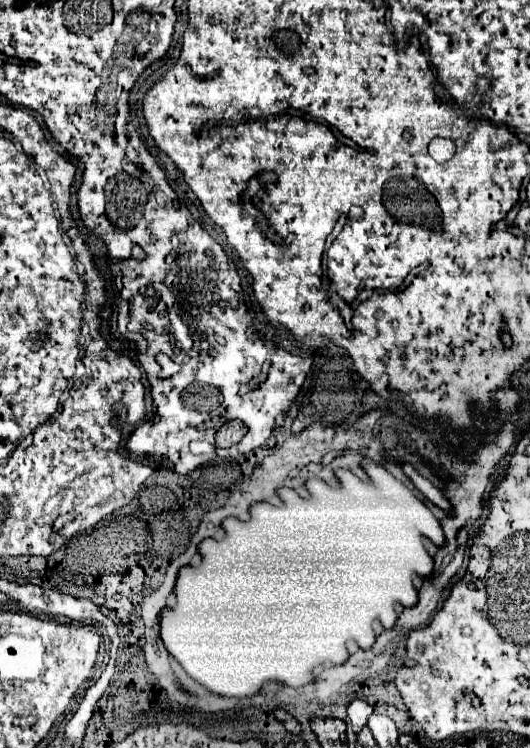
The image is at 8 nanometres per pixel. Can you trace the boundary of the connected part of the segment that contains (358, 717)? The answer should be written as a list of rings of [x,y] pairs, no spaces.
[[[355,699],[355,701],[349,705],[347,711],[349,711],[351,725],[353,725],[355,729],[361,729],[361,727],[367,725],[367,719],[369,719],[369,715],[373,713],[373,707],[371,707],[369,703],[361,701],[361,699]]]

